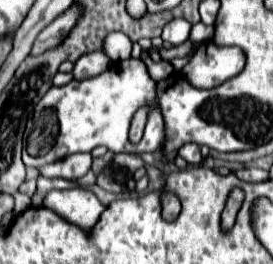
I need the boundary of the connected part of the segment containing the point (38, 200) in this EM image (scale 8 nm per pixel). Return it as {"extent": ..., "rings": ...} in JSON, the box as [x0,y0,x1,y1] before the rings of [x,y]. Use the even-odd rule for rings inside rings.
{"extent":[32,177,68,207],"rings":[[[38,177],[38,189],[36,189],[34,197],[32,197],[32,203],[38,207],[38,205],[42,205],[42,199],[44,199],[44,195],[46,195],[48,191],[52,191],[52,189],[64,189],[64,187],[68,187],[64,179],[48,179],[48,177]]]}

